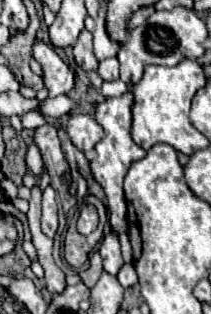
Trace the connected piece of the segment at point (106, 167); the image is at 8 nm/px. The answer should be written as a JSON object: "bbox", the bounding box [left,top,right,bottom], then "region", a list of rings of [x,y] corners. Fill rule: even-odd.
{"bbox":[91,92,145,263],"region":[[[125,92],[119,98],[105,98],[99,106],[97,106],[97,122],[103,126],[105,130],[105,138],[95,146],[97,158],[91,160],[91,174],[93,178],[103,186],[105,196],[107,196],[107,208],[109,208],[109,224],[111,228],[119,234],[122,257],[125,263],[133,263],[131,254],[131,244],[127,234],[127,204],[125,204],[125,196],[123,196],[123,178],[131,166],[131,162],[145,158],[145,150],[141,146],[137,146],[131,138],[131,102],[133,102],[133,94]]]}

